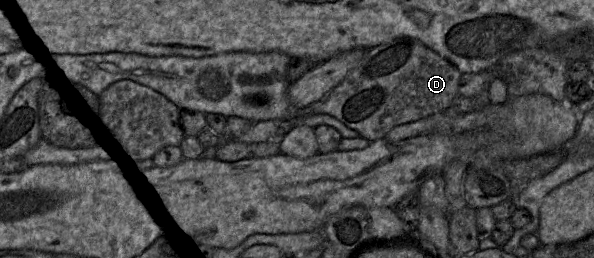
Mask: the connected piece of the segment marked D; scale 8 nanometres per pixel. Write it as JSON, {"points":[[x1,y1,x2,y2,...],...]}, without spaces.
{"points":[[397,37,366,50,363,58,331,91,306,108,301,115,329,114,369,141,384,138,397,125,413,122,447,110,458,95,462,73,448,60,413,37]]}

